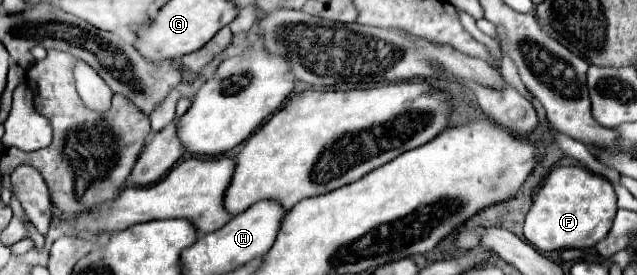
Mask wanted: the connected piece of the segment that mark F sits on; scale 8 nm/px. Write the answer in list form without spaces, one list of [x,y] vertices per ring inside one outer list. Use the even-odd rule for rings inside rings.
[[[559,166],[537,192],[527,212],[523,234],[529,244],[543,252],[565,248],[591,248],[609,234],[617,212],[617,198],[607,178],[585,170],[583,166]]]

